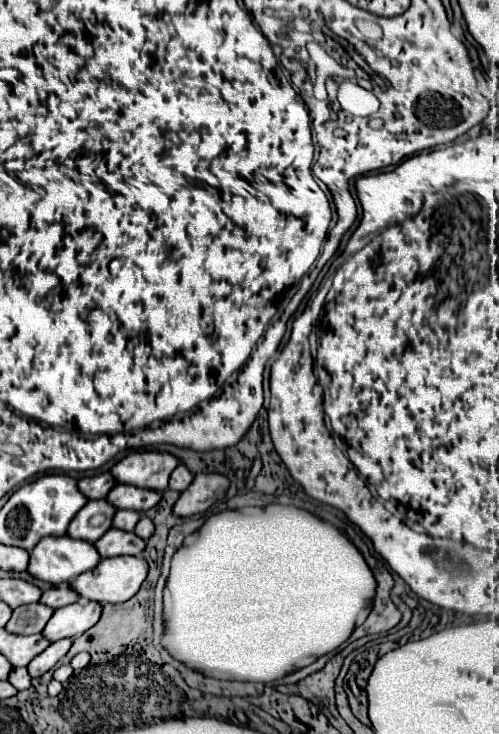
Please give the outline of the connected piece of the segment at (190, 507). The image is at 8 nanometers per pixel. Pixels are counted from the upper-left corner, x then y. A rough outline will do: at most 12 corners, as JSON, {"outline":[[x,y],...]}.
{"outline":[[199,473],[175,503],[175,515],[205,513],[221,501],[231,481]]}

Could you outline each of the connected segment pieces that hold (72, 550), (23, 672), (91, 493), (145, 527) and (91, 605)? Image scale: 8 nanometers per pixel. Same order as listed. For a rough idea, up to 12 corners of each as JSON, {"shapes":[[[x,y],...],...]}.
{"shapes":[[[41,539],[27,571],[53,585],[97,567],[93,543]],[[17,667],[9,675],[19,691],[31,687],[27,667]],[[99,473],[79,481],[87,499],[105,499],[117,485],[113,475]],[[141,517],[135,533],[149,539],[155,533],[155,523],[149,517]],[[95,601],[65,605],[43,635],[49,641],[79,637],[99,621]]]}

